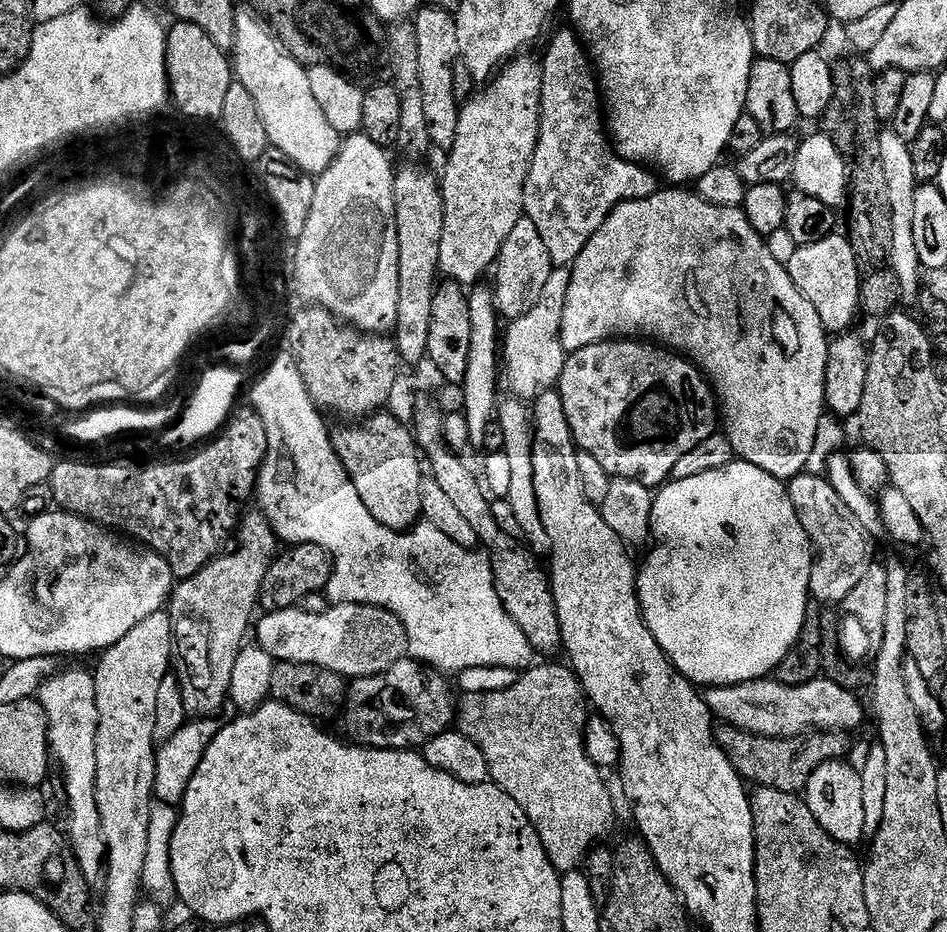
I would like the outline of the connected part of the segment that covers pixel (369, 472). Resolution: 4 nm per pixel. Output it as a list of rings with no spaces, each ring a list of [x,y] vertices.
[[[388,410],[372,413],[371,416],[361,419],[359,422],[348,422],[331,433],[332,446],[345,467],[346,474],[353,480],[358,497],[362,500],[366,510],[378,520],[382,526],[386,526],[395,532],[403,532],[415,525],[422,516],[422,486],[425,477],[422,472],[422,456],[416,447],[416,438],[413,429],[407,423],[404,424],[396,416],[391,416]]]

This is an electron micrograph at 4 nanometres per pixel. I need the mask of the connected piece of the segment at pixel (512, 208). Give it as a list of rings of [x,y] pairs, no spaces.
[[[528,54],[517,55],[487,81],[485,92],[477,91],[460,109],[458,130],[442,175],[444,229],[440,271],[449,281],[463,286],[475,285],[475,280],[495,265],[506,238],[510,238],[510,230],[514,230],[524,216],[524,187],[540,133],[543,73],[539,59],[531,60]]]

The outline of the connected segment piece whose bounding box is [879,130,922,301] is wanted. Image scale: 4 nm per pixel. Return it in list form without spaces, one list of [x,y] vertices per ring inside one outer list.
[[[891,130],[881,131],[880,161],[882,170],[886,170],[886,190],[890,194],[890,210],[894,226],[892,243],[892,269],[900,283],[900,290],[905,301],[915,301],[922,291],[920,275],[922,269],[918,258],[918,246],[914,246],[914,194],[918,183],[914,174],[914,163],[911,158],[909,141],[902,139]]]

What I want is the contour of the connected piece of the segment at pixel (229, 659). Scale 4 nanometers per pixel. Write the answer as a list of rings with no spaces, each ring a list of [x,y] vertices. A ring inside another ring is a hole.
[[[260,510],[245,511],[234,533],[236,549],[221,551],[198,574],[185,576],[172,589],[170,615],[172,617],[172,668],[182,686],[182,702],[185,713],[192,718],[212,718],[228,700],[230,678],[234,674],[234,662],[246,646],[254,617],[260,602],[260,587],[268,568],[278,555],[278,537]]]

